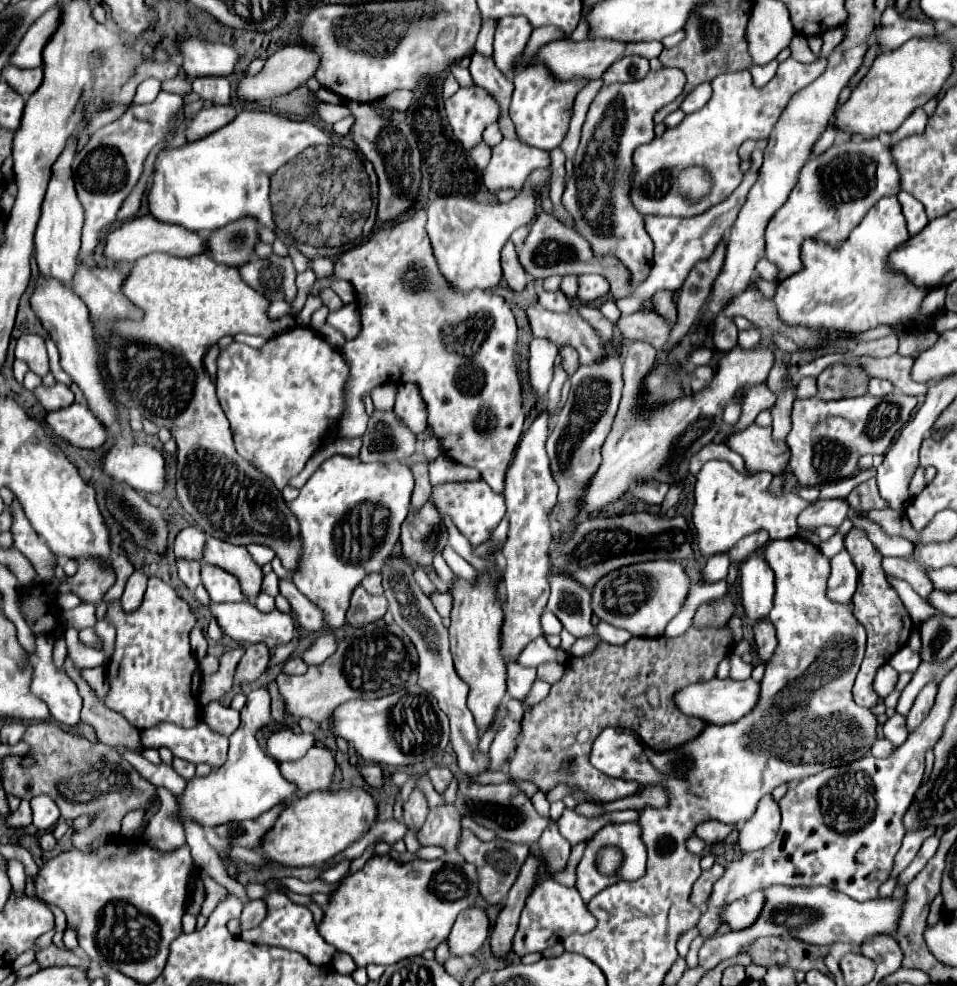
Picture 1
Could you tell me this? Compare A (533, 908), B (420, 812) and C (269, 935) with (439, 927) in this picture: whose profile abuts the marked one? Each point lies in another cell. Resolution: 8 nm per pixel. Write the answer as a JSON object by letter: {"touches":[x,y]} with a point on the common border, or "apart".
{"A":"apart","B":"apart","C":{"touches":[324,940]}}

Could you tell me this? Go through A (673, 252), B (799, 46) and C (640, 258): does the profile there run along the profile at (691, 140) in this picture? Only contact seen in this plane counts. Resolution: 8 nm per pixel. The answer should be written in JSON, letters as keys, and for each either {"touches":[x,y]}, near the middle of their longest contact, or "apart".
{"A":{"touches":[698,214]},"B":{"touches":[803,62]},"C":{"touches":[629,195]}}

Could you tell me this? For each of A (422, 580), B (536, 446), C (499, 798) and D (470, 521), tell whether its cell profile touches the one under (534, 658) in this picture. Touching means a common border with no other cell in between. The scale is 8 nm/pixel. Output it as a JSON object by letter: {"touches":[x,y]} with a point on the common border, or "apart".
{"A":"apart","B":{"touches":[528,644]},"C":"apart","D":"apart"}

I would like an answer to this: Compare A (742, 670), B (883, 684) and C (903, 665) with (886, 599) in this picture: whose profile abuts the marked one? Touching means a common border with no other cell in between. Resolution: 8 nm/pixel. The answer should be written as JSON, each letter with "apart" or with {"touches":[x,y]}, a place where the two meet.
{"A":"apart","B":{"touches":[872,682]},"C":{"touches":[896,652]}}

